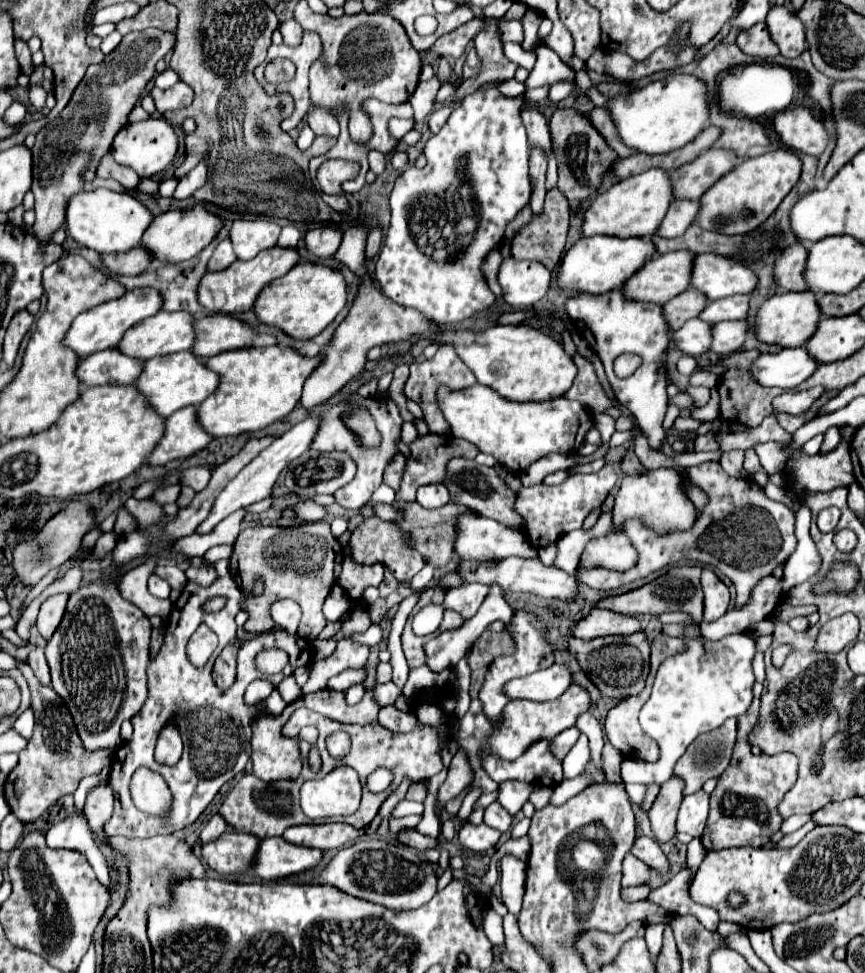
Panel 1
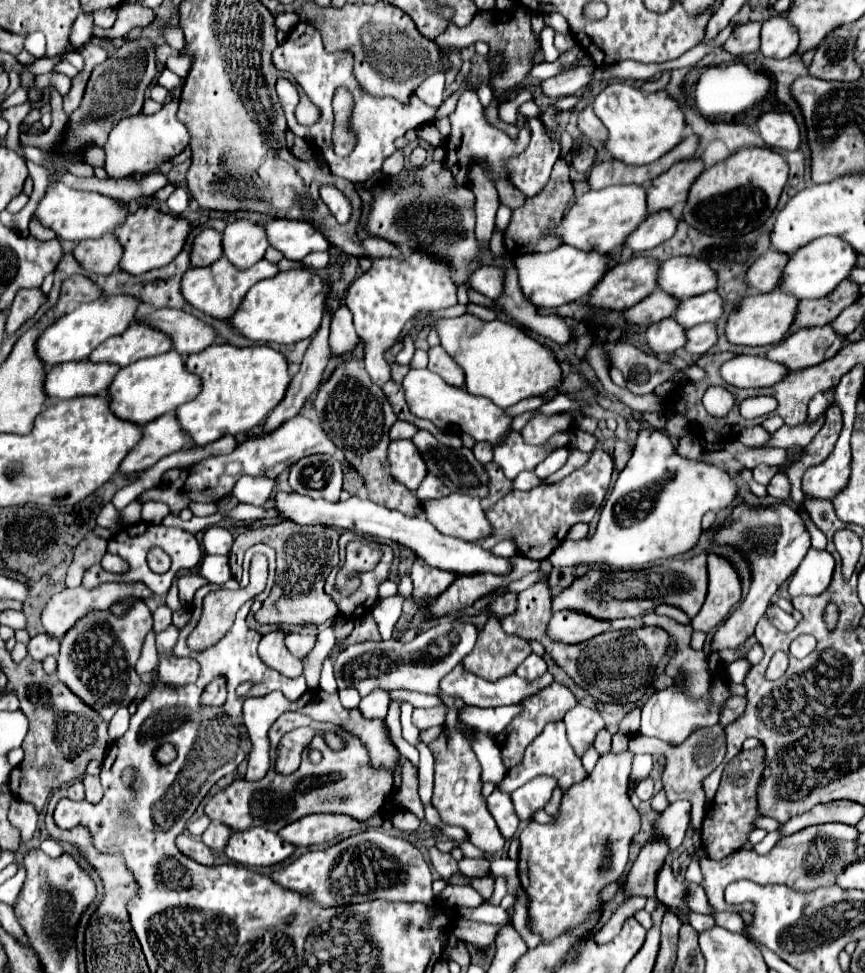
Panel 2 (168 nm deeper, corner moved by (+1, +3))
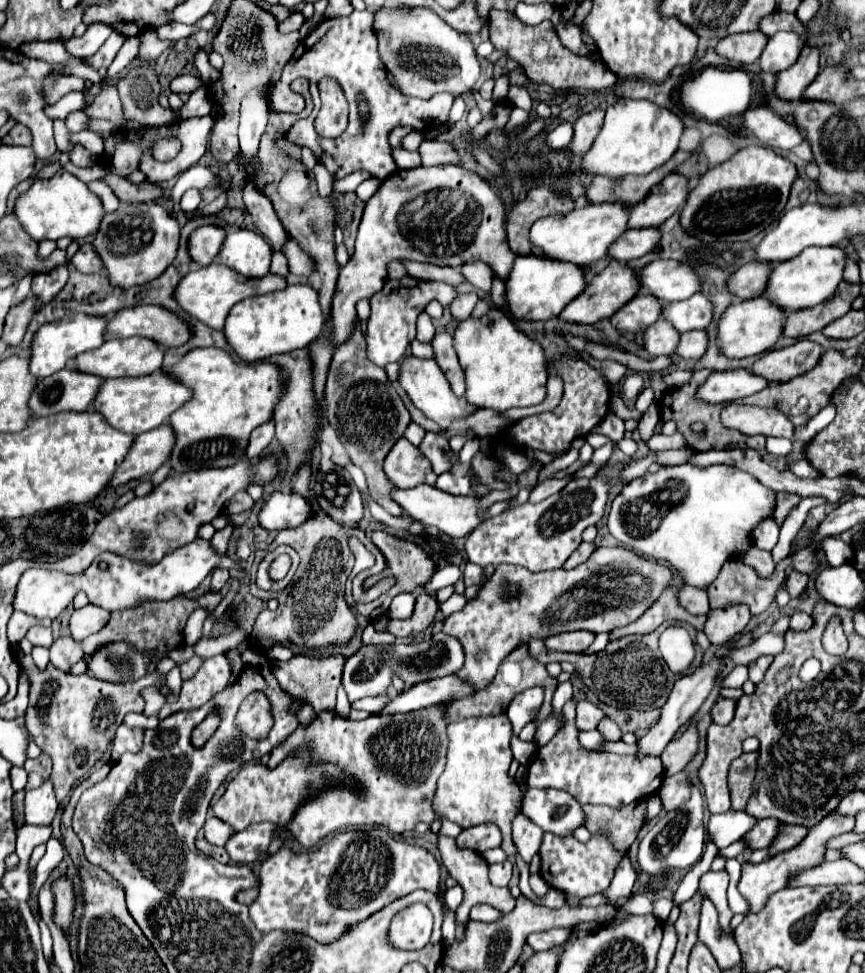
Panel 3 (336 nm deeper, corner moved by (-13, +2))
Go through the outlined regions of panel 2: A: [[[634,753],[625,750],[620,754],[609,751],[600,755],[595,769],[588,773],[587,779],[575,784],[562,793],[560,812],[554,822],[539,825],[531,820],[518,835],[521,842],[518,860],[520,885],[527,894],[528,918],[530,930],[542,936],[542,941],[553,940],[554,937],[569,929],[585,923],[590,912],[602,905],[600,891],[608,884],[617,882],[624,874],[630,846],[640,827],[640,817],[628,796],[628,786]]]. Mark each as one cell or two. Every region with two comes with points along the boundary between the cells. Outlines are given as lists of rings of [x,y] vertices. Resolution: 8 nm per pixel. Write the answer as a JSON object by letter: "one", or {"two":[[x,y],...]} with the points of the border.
{"A":"one"}

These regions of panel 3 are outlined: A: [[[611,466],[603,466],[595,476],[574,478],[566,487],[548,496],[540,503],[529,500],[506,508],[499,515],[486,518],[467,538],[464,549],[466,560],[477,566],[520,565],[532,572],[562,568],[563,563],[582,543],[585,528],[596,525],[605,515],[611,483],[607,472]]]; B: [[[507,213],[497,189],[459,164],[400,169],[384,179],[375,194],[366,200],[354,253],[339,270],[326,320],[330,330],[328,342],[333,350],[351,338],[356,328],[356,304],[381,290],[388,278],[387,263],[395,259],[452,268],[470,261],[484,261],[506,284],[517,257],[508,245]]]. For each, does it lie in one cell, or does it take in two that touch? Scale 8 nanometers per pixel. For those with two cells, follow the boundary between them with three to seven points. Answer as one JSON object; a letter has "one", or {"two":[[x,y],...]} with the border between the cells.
{"A":"one","B":"one"}

